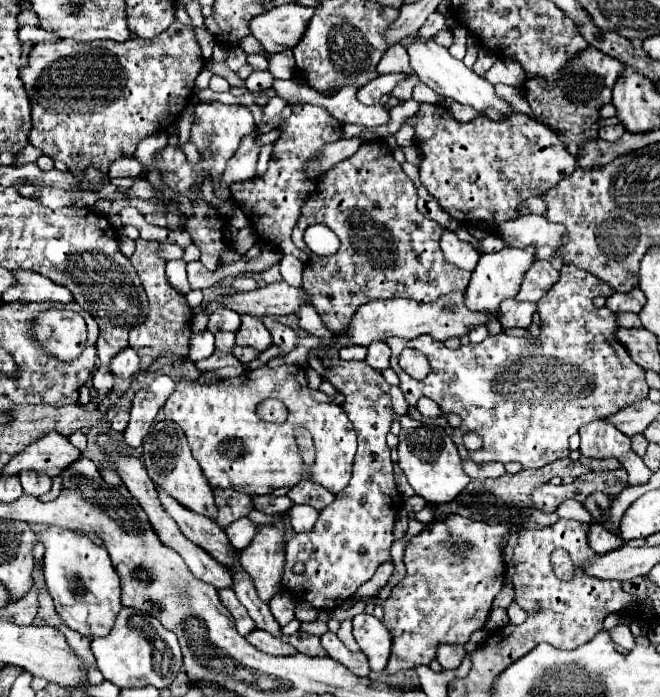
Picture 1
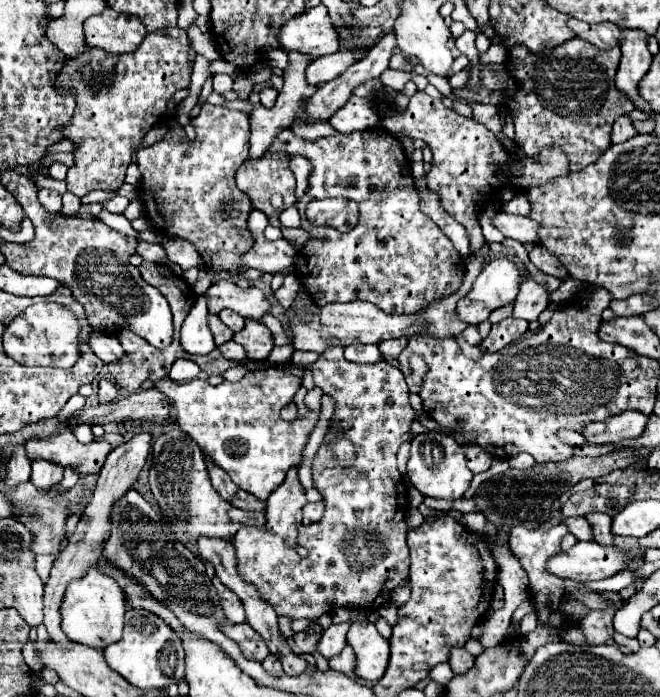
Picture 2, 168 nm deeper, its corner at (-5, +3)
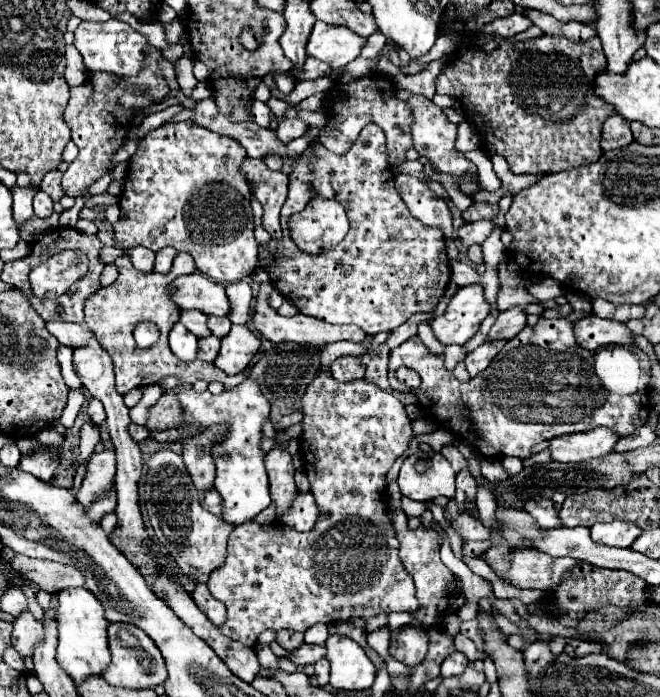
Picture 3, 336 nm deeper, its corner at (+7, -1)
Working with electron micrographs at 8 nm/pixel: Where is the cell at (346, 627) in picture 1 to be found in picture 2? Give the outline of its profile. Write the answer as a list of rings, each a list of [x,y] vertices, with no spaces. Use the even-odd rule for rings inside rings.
[[[347,644],[338,656],[334,656],[334,658],[328,660],[328,664],[330,664],[330,668],[336,670],[336,672],[342,672],[342,674],[352,676],[352,674],[354,674],[354,666],[356,666],[356,656],[354,656],[350,645]]]

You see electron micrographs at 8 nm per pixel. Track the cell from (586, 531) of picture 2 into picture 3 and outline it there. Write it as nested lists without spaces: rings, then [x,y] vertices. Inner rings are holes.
[[[536,498],[536,502],[528,502],[526,512],[530,512],[536,522],[540,524],[540,528],[544,530],[552,530],[552,528],[560,528],[562,522],[558,518],[558,512],[554,510],[554,502],[552,500],[544,500],[544,498]]]

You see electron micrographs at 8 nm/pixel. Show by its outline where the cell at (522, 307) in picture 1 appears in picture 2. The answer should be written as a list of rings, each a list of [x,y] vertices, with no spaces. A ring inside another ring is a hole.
[[[508,316],[506,320],[502,320],[500,324],[494,324],[490,334],[482,340],[480,344],[480,350],[486,354],[486,352],[500,352],[504,346],[512,344],[514,340],[518,340],[524,332],[528,330],[528,322],[524,320],[518,320],[518,318],[512,318]]]

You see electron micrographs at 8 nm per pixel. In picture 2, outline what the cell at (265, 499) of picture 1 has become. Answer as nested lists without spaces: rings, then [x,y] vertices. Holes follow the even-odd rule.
[[[238,490],[236,496],[234,496],[230,502],[232,502],[232,506],[236,506],[236,508],[240,508],[240,510],[264,510],[264,508],[266,508],[264,502],[256,500],[252,494],[248,494],[248,492],[244,492],[244,490]]]

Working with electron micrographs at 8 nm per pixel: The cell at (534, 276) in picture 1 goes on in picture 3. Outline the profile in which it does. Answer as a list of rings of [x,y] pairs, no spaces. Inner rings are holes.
[[[512,306],[510,310],[500,312],[500,314],[496,316],[496,322],[494,322],[494,326],[490,328],[488,338],[490,338],[490,340],[496,340],[496,338],[506,338],[506,340],[510,340],[510,338],[514,338],[524,326],[526,326],[526,312],[524,312],[524,308]]]

